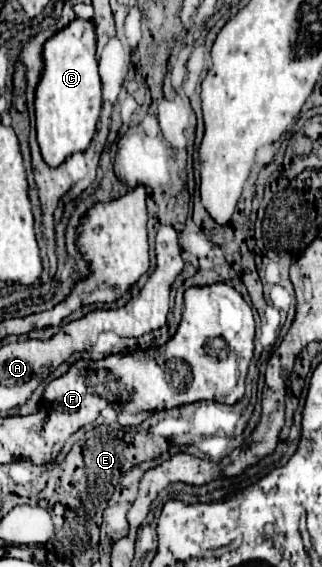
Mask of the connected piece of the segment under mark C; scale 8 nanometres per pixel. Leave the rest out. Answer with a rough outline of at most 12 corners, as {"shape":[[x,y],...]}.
{"shape":[[97,34],[47,40],[35,92],[49,166],[85,152],[101,114]]}

